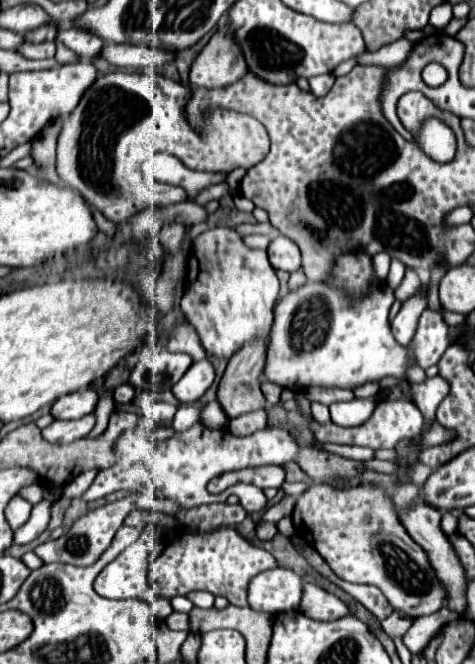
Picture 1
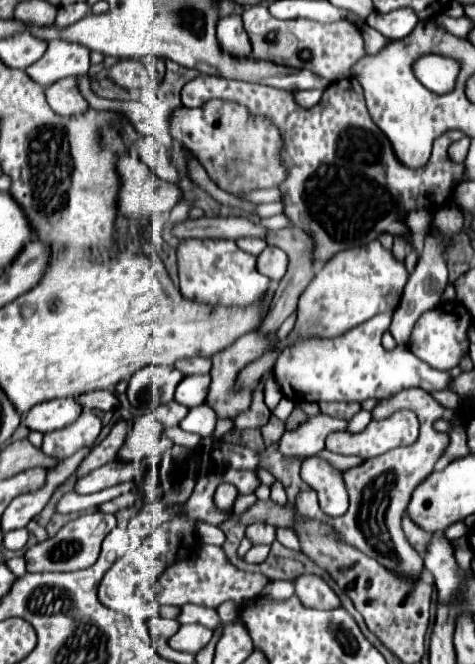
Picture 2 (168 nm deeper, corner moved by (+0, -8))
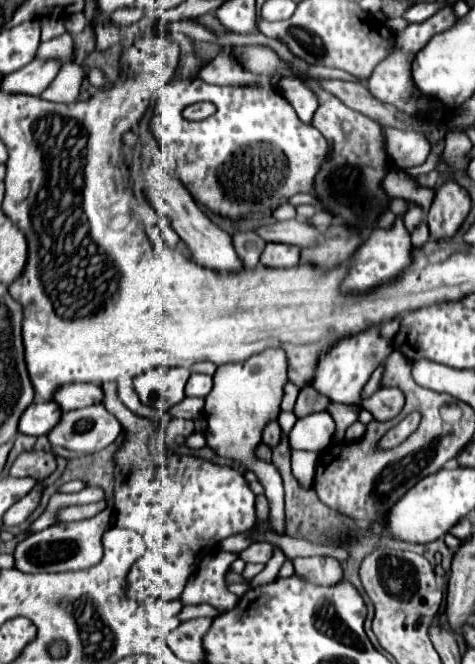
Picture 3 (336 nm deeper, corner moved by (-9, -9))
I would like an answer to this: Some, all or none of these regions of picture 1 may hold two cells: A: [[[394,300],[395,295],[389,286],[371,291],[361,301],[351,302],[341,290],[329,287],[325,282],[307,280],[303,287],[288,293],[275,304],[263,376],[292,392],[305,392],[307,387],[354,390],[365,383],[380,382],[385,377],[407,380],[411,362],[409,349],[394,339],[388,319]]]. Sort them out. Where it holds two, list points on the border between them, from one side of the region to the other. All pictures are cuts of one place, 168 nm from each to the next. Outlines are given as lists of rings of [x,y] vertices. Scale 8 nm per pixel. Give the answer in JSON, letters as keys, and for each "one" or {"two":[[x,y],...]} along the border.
{"A":"one"}

